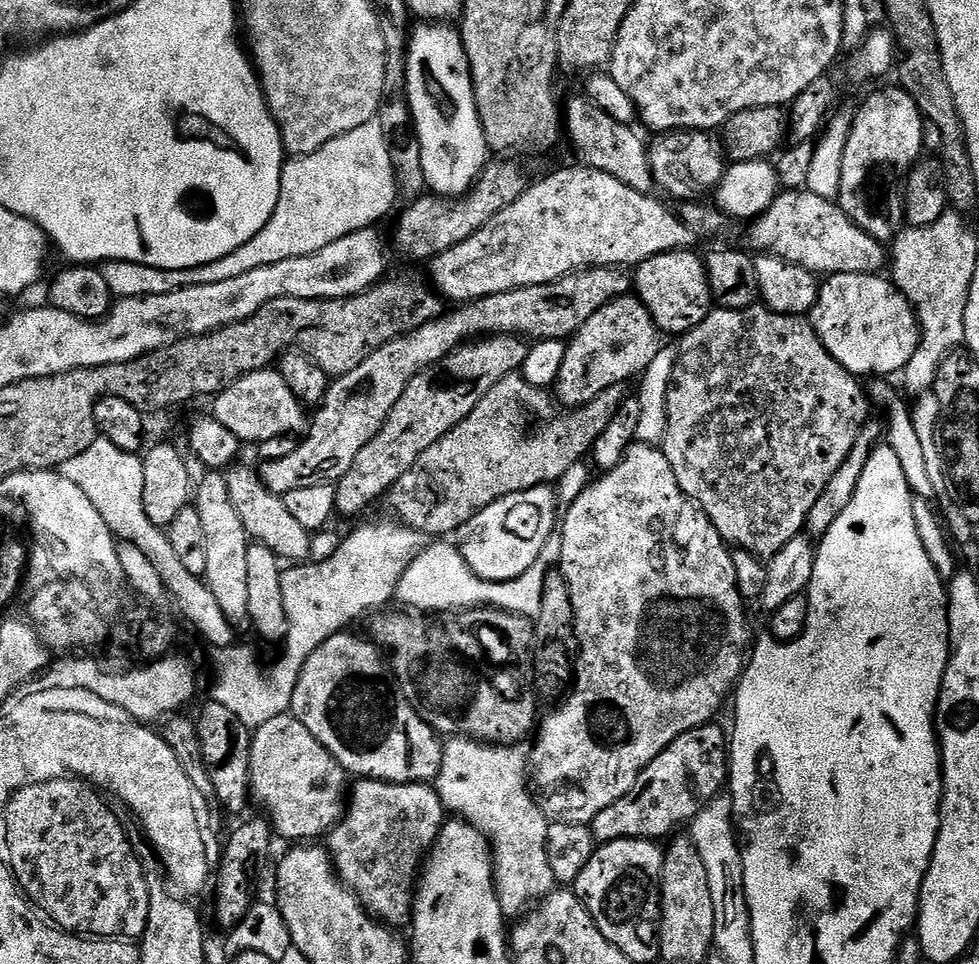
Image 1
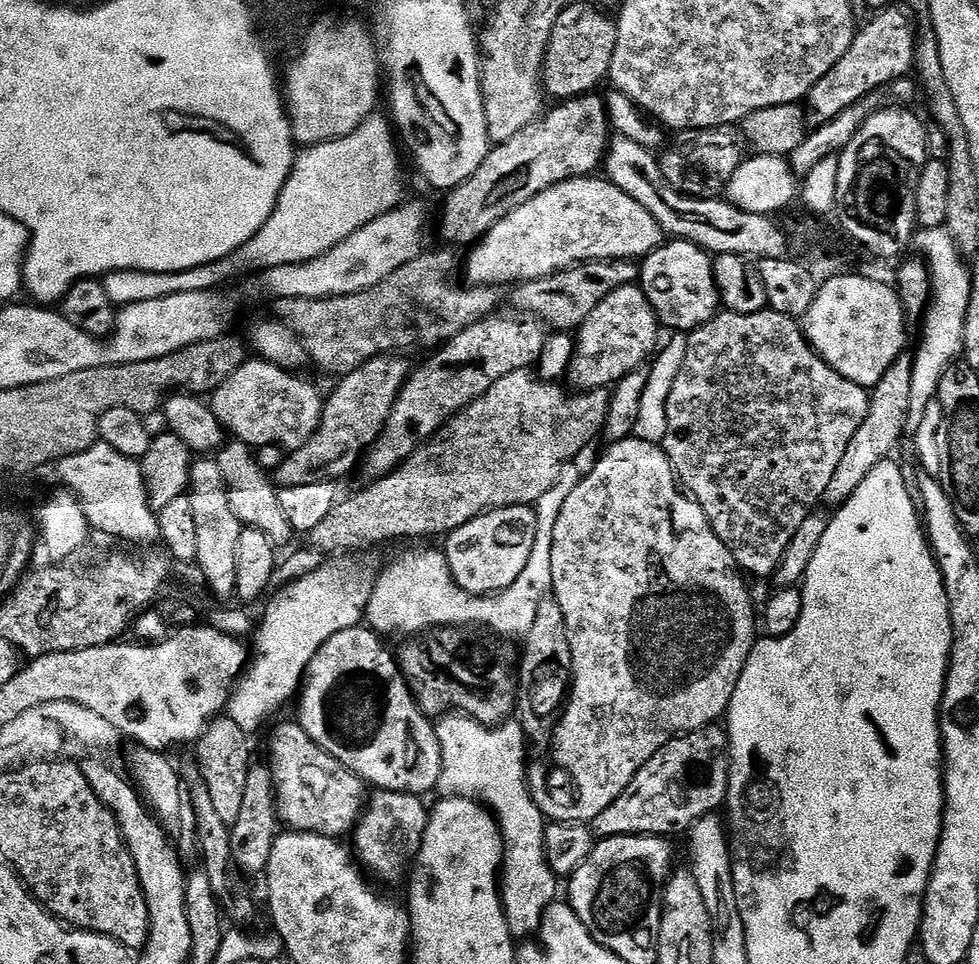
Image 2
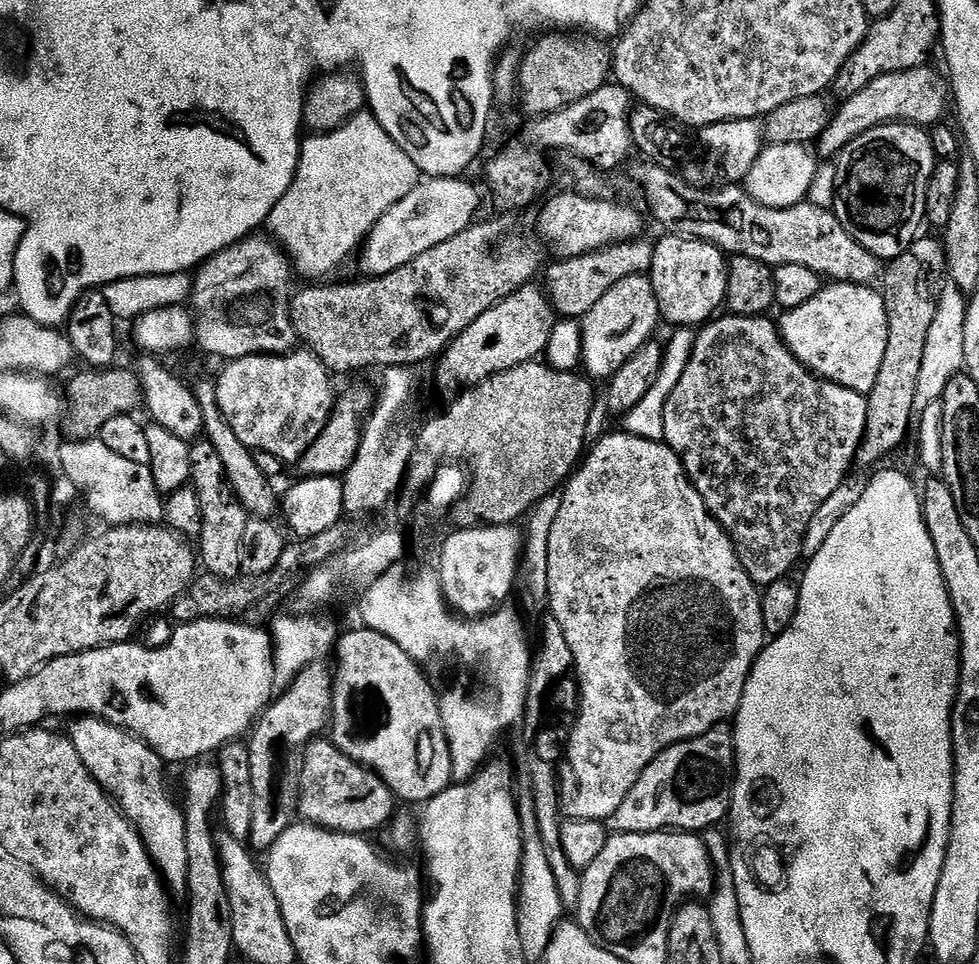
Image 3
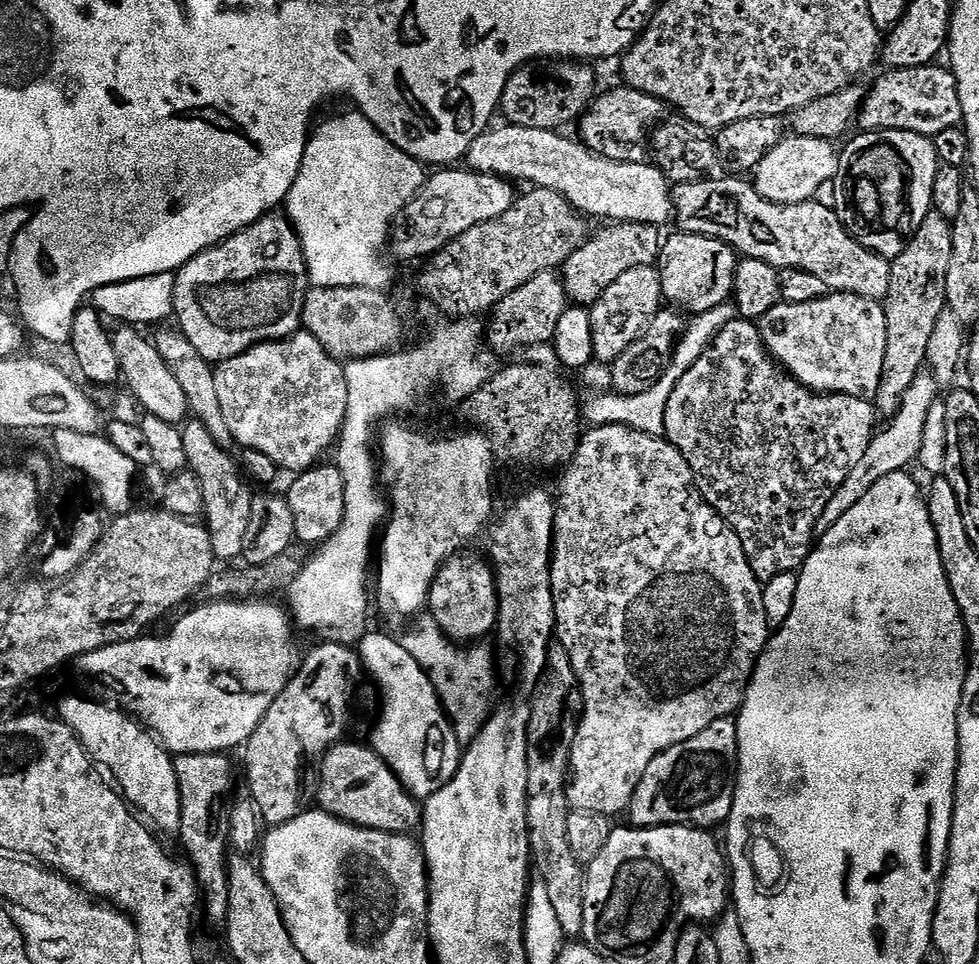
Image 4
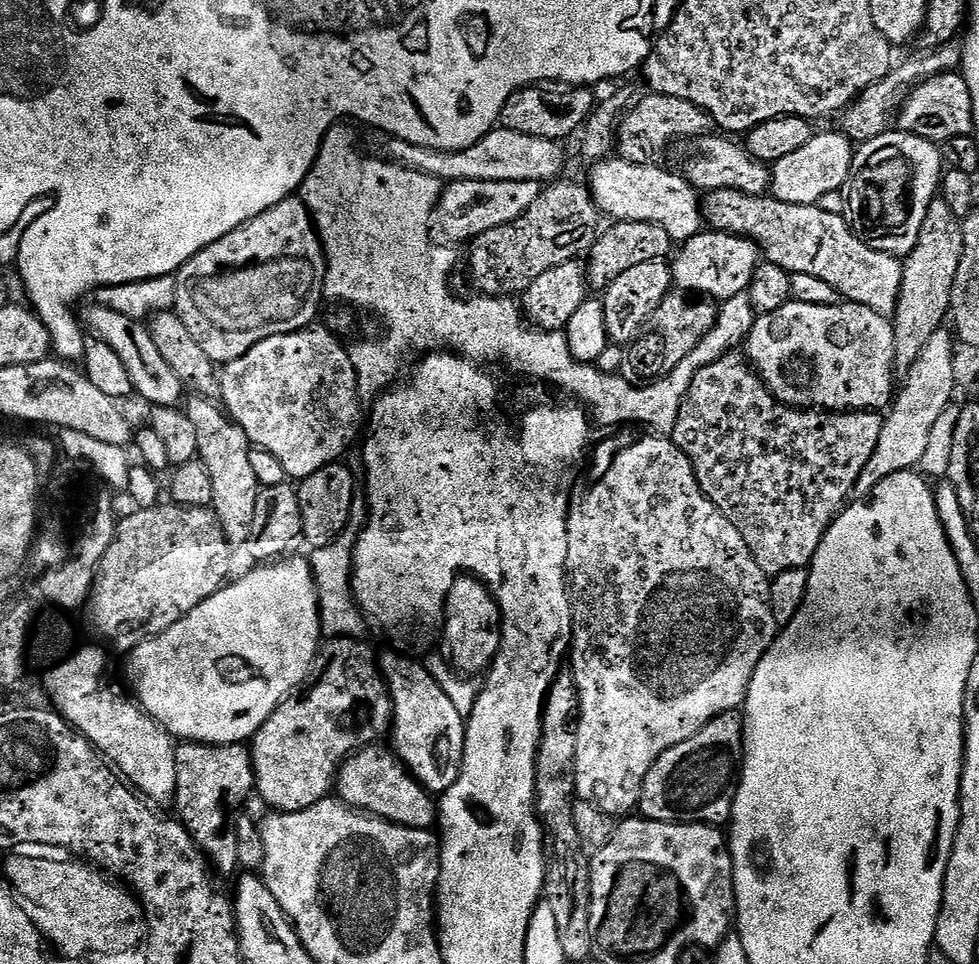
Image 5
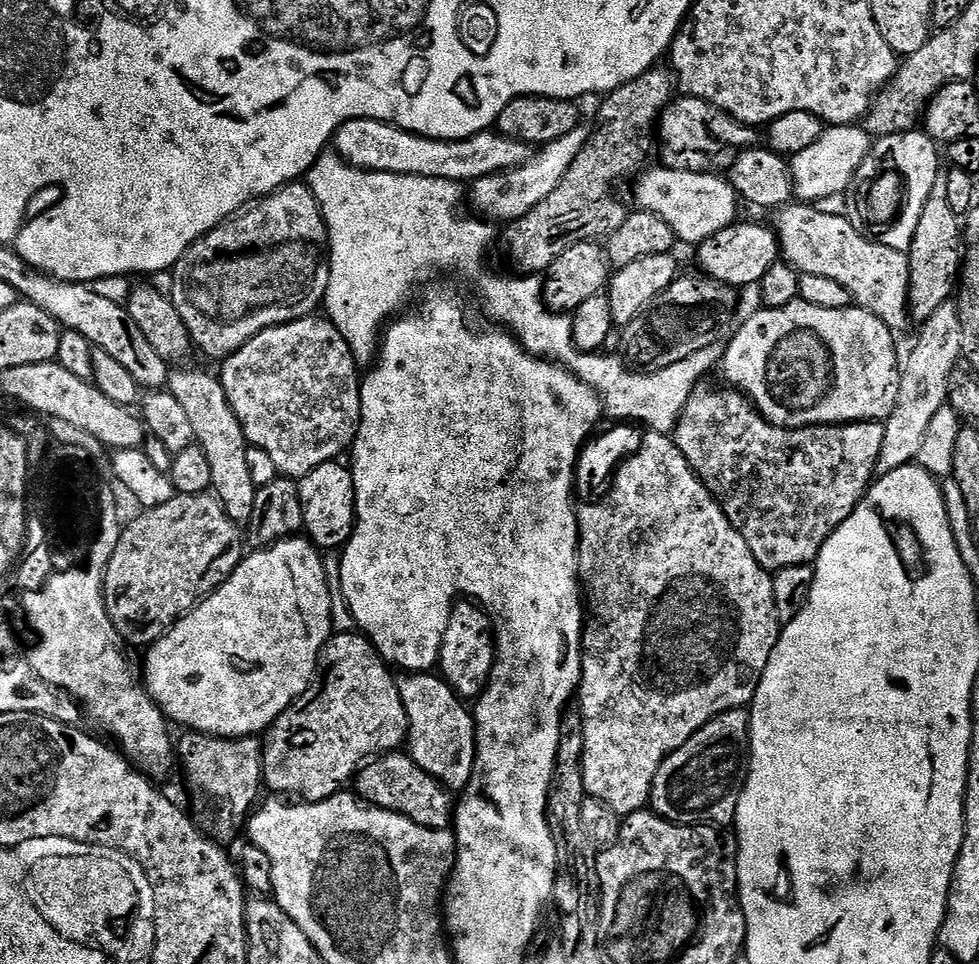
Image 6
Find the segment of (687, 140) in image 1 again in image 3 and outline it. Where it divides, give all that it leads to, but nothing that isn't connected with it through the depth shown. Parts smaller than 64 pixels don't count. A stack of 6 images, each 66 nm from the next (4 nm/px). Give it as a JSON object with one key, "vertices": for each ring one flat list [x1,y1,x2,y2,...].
{"vertices":[[738,118,737,120,718,122,717,124,711,124,699,129,698,136,700,136,701,148,700,160,689,159,682,168,682,178,686,183,695,188,714,188,727,184,732,186,743,185,751,167,758,161,759,156,766,147,764,126,759,119]]}

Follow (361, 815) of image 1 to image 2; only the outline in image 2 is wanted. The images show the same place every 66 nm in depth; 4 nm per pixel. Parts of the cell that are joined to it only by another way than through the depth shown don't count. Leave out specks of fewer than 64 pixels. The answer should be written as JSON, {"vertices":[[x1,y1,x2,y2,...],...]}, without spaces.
{"vertices":[[380,790,375,795,373,800,371,797,370,807,354,829,354,855,365,873,371,874,377,881,385,880,388,884,396,884,403,876,405,879,409,875,416,855,420,852,428,830,430,808,420,801,423,799,419,795,411,792]]}

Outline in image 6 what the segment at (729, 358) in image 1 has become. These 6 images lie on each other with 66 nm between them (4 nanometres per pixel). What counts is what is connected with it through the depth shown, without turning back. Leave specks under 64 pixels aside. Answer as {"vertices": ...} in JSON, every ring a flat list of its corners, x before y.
{"vertices":[[704,382,696,385,696,389,692,391,682,410,674,433,678,450,682,450,686,462,690,462,690,466,696,471,696,477,708,487,712,497,720,503,720,509,724,511,726,518,736,527,738,534,742,534,742,538,746,538,746,546,750,546,750,554,754,554,754,558,758,558,758,562,767,572,775,574,790,566,812,564,820,555,822,546,830,538,830,534,834,534,834,530,838,530,838,526,842,526,842,522,846,522,846,518,850,518,852,511,860,504,860,499,868,493,876,476,876,464,880,461,882,454,883,423,864,420,860,424,815,424,812,428,779,428,762,416,755,404,743,392,738,392,731,386,707,388,706,385,707,383]]}

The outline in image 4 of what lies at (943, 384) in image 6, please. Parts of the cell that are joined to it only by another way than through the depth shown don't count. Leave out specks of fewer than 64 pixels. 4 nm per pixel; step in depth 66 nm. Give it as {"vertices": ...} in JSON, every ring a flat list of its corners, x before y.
{"vertices":[[925,370,920,373,918,378,914,378,910,390,904,395,904,402,898,414,891,417,887,423,889,424,888,429,885,432,884,429,877,431,872,445,866,452,866,458,862,458,862,462,858,462,858,466,854,468,850,478,846,478,846,482,842,482,842,486,838,486,834,498,826,504,826,510,820,515,818,525,821,533,831,530,838,522,838,518,842,518,842,514,846,514,846,510,854,510,854,506,858,506,858,502,862,502,862,498,866,498,866,494,874,484,882,478,886,478,886,474,903,472,909,467,907,464,915,465,919,461,926,434,926,422,934,415,935,408,932,407,936,404,936,395,939,392,942,392,941,385,937,384,931,371]]}

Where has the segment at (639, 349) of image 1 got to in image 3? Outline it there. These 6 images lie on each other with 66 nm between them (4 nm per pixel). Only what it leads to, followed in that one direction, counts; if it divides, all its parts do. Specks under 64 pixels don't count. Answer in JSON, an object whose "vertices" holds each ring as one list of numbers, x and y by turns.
{"vertices":[[647,275,622,278,622,282,618,282,618,286,608,291,599,300,598,306,594,306,594,310,583,317,583,371,593,381,607,381,615,372,622,370,622,366,626,366,634,354,638,354,643,344,657,335,656,323,661,323,661,320,658,298,654,294,651,279]]}

